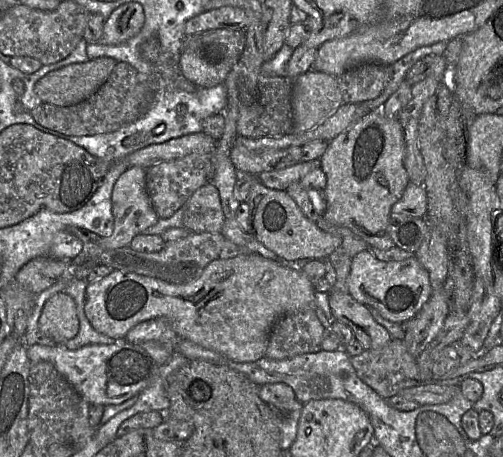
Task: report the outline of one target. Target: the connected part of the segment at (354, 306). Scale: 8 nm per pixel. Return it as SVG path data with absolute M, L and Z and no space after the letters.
M329 292L328 303L332 318L348 325L364 350L380 349L392 340L387 329L372 317L368 307L349 293Z

